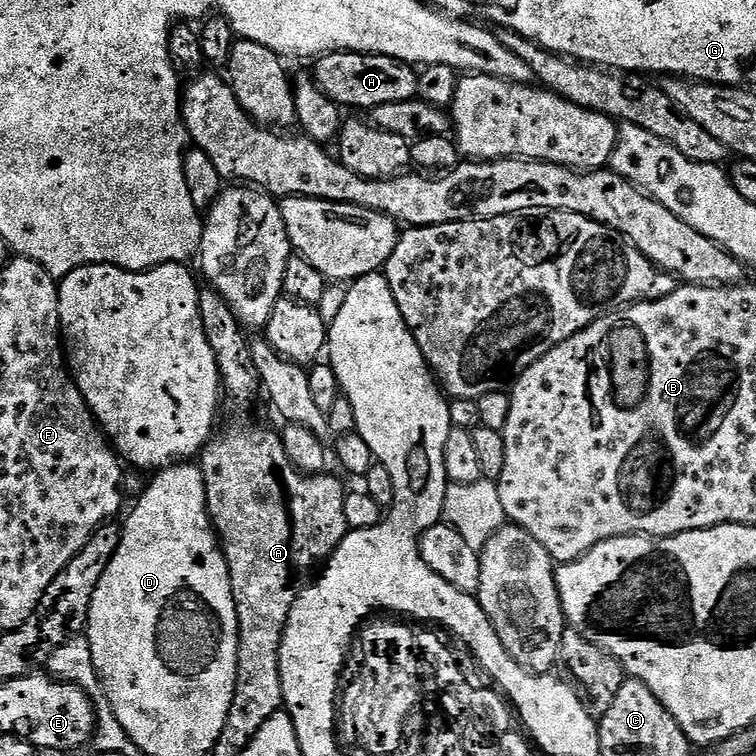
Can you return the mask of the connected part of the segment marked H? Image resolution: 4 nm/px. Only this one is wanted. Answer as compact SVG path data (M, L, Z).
M325 52L315 61L315 64L316 85L333 102L345 109L371 110L378 106L386 106L386 102L406 102L417 99L417 69L402 60L395 60L389 56L373 56L366 52Z

